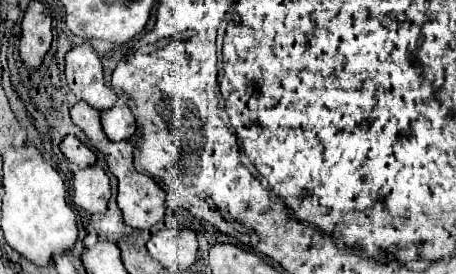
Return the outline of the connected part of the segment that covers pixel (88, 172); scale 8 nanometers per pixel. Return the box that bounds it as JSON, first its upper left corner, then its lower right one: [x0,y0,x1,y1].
[73,166,111,214]

